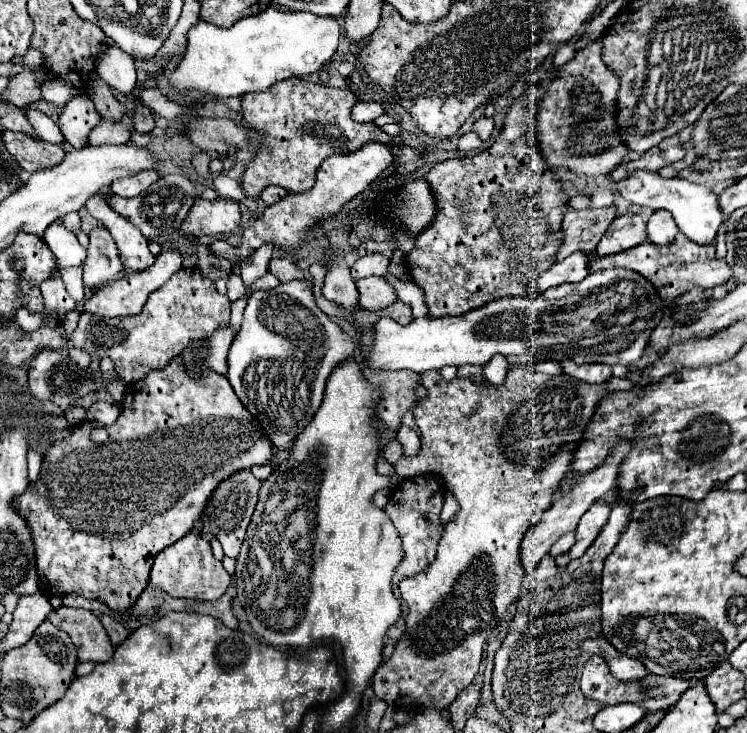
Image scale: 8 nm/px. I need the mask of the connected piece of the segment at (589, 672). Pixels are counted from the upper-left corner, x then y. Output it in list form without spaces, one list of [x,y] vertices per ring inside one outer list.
[[[595,655],[585,663],[585,669],[581,673],[581,691],[587,699],[595,699],[601,701],[605,705],[613,705],[613,703],[643,703],[643,709],[647,715],[653,715],[657,711],[669,711],[671,707],[675,707],[675,703],[681,699],[683,691],[687,691],[689,681],[687,679],[679,679],[679,677],[659,677],[659,675],[645,675],[639,681],[629,681],[623,683],[619,681],[611,671],[609,665],[605,663],[603,657]]]

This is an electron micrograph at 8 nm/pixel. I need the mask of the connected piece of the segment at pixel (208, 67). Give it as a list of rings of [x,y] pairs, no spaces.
[[[267,7],[265,11],[239,19],[231,29],[219,29],[203,19],[199,19],[197,25],[189,31],[189,45],[187,55],[179,63],[179,67],[171,73],[171,85],[177,93],[187,91],[205,91],[219,99],[227,97],[239,97],[245,93],[259,93],[269,89],[273,83],[299,77],[305,79],[313,73],[317,73],[337,51],[337,41],[341,37],[341,27],[335,17],[319,17],[313,13],[283,13],[273,7]]]

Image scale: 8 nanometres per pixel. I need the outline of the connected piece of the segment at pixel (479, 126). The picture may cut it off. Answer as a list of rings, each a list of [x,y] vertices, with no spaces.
[[[481,117],[481,119],[473,125],[473,131],[475,131],[483,141],[487,141],[487,139],[491,137],[494,127],[495,124],[493,119],[489,119],[489,117]]]

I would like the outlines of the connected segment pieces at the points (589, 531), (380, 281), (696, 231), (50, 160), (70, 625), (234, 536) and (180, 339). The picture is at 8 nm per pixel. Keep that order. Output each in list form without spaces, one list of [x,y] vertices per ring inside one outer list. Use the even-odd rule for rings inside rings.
[[[597,501],[589,507],[589,511],[583,515],[583,519],[577,525],[575,545],[569,551],[571,559],[579,559],[587,551],[587,547],[591,547],[591,543],[595,541],[599,531],[603,531],[603,527],[609,519],[609,513],[611,513],[611,507],[605,501]]]
[[[383,277],[357,279],[357,289],[361,295],[359,305],[361,309],[367,309],[367,311],[379,311],[397,301],[395,289]]]
[[[633,171],[627,179],[619,181],[619,193],[629,203],[645,205],[645,207],[651,207],[653,211],[667,209],[669,213],[673,213],[673,219],[675,219],[677,227],[691,241],[695,241],[699,245],[713,243],[715,237],[717,237],[717,229],[723,223],[723,213],[719,211],[717,195],[709,187],[691,183],[682,176],[665,178],[661,177],[659,173],[651,173],[651,171]]]
[[[5,131],[1,133],[3,145],[7,151],[15,157],[15,161],[25,169],[25,171],[39,171],[39,169],[49,169],[61,163],[65,157],[61,147],[55,147],[45,141],[35,141],[27,135]]]
[[[59,607],[51,611],[47,619],[69,633],[77,647],[79,661],[103,663],[113,657],[113,645],[109,641],[109,635],[101,625],[99,617],[95,617],[91,611]]]
[[[235,471],[235,475],[231,475],[231,479],[225,479],[223,483],[219,483],[219,489],[215,489],[215,495],[211,495],[211,499],[207,501],[201,519],[195,525],[197,533],[213,533],[221,545],[227,557],[237,557],[243,537],[245,537],[245,529],[251,521],[251,515],[255,511],[257,505],[257,495],[259,495],[259,487],[261,481],[255,479],[255,475],[251,475],[251,471]]]
[[[183,267],[161,289],[151,293],[139,315],[103,319],[83,311],[73,339],[89,355],[111,357],[119,377],[125,383],[135,383],[149,371],[165,367],[191,341],[201,341],[225,325],[229,325],[229,299],[217,293],[213,281],[203,277],[197,267]]]

